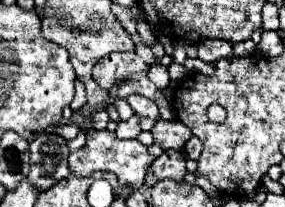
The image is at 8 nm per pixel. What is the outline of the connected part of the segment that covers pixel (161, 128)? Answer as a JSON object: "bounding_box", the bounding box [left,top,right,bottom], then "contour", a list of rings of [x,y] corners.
{"bounding_box":[152,119,192,151],"contour":[[[158,119],[152,129],[152,135],[154,135],[154,143],[160,145],[164,151],[168,151],[168,149],[182,151],[186,141],[192,137],[192,131],[188,127],[184,127],[184,123],[180,123],[178,119],[176,121]]]}

